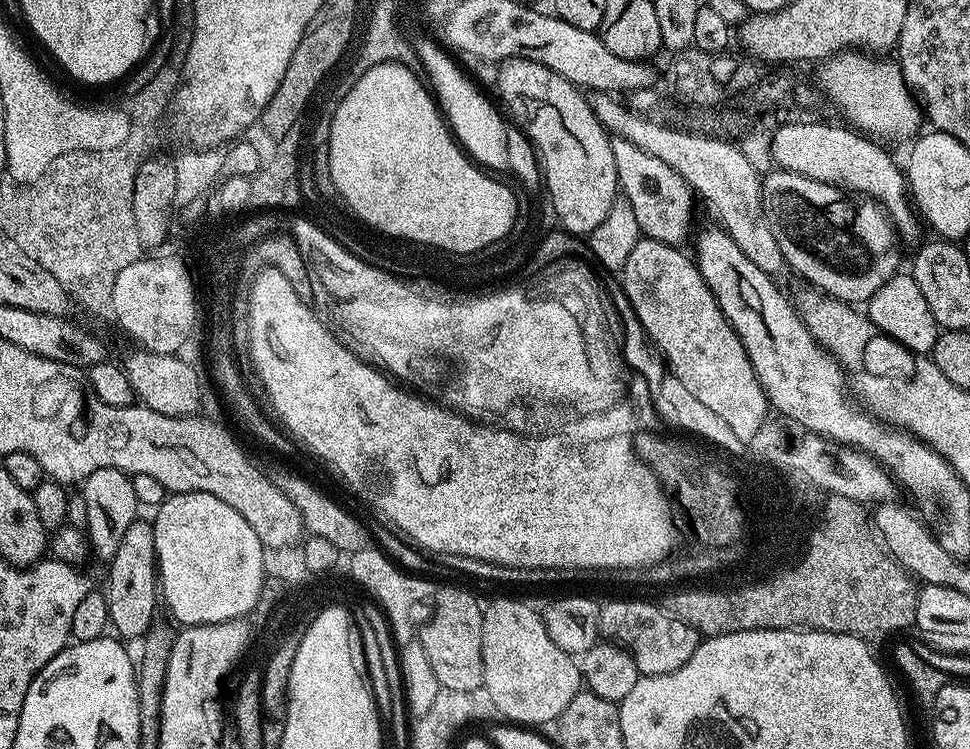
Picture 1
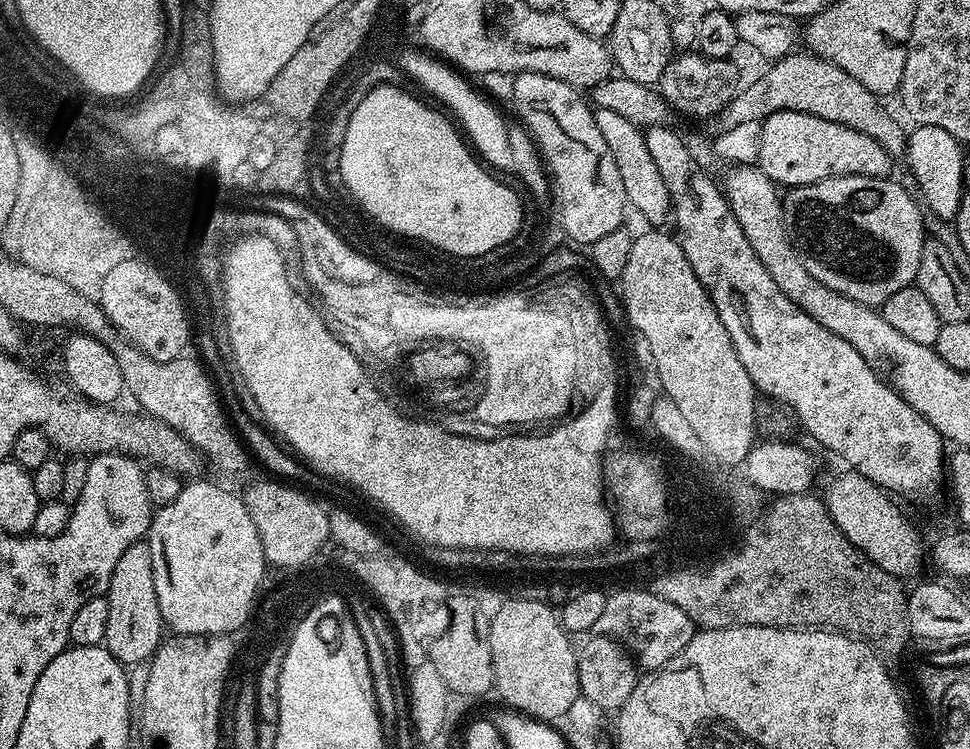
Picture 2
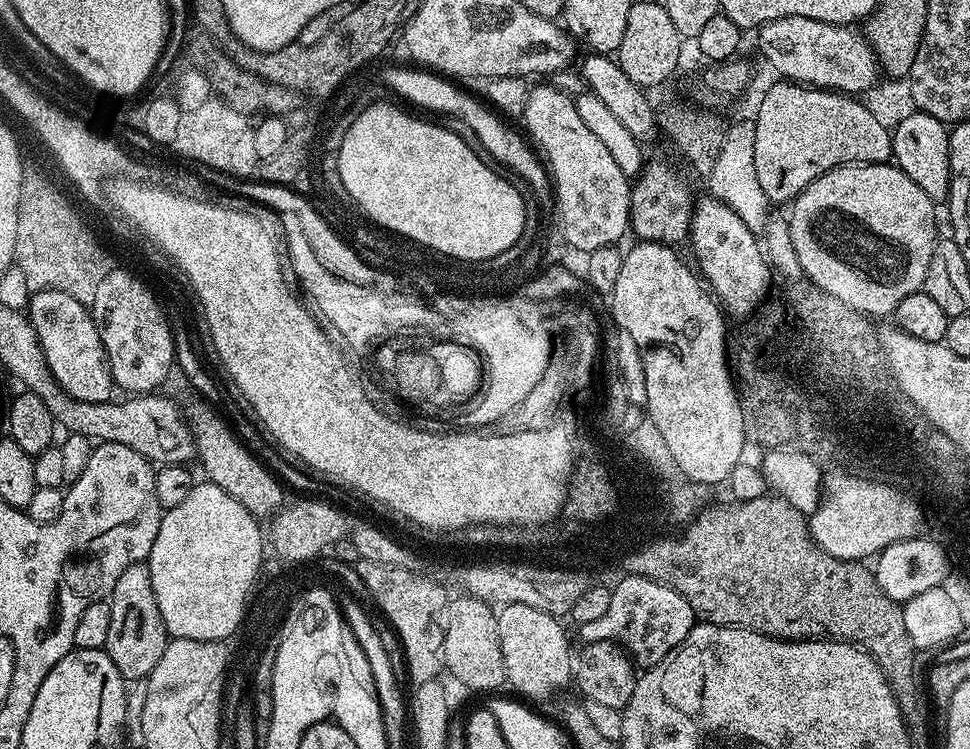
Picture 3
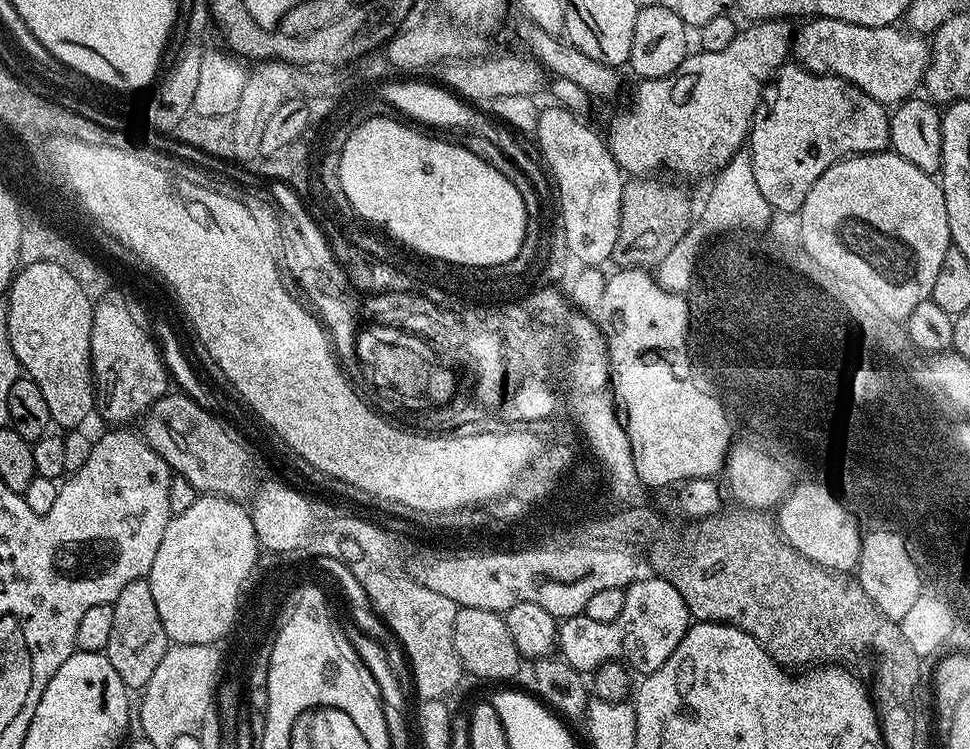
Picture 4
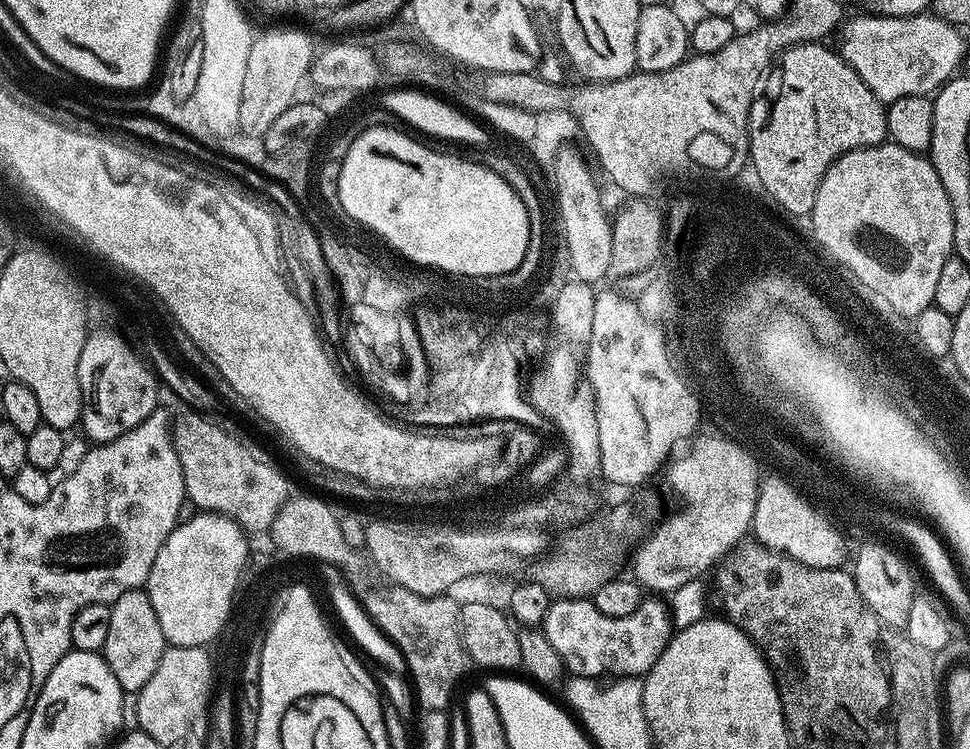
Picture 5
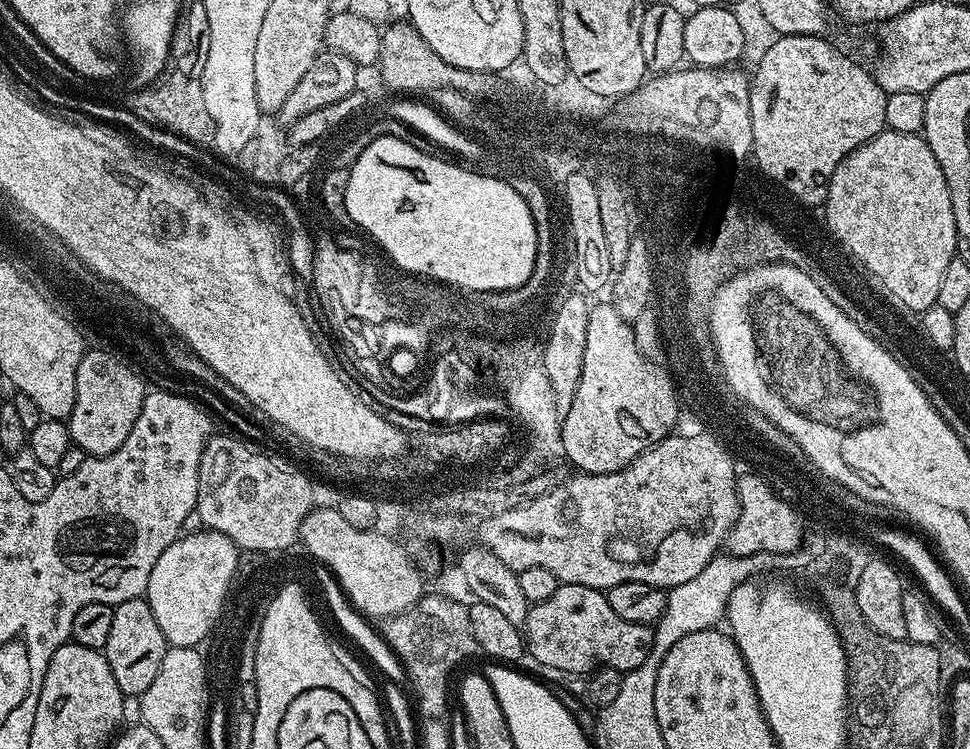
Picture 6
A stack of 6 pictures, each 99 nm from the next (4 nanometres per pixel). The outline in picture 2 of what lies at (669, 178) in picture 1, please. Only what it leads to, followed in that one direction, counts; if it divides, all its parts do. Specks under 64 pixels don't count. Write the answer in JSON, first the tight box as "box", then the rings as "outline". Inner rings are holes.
{"box":[595,108,670,225],"outline":[[[599,108],[595,113],[598,130],[602,133],[610,154],[614,154],[614,166],[618,166],[629,205],[633,209],[636,207],[652,223],[649,225],[663,225],[660,223],[670,216],[668,191],[666,182],[662,182],[662,174],[658,174],[658,166],[654,166],[654,158],[650,158],[650,150],[646,150],[642,128],[612,110]]]}

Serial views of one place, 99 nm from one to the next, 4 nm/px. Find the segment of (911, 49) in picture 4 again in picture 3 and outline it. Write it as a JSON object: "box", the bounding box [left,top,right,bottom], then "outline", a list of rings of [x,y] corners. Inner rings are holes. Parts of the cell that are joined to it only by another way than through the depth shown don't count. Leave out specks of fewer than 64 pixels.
{"box":[755,16,882,94],"outline":[[[791,16],[760,25],[755,36],[764,55],[763,63],[777,77],[833,92],[865,94],[881,79],[882,69],[871,44],[863,35],[855,36],[852,31],[851,27],[842,24]]]}

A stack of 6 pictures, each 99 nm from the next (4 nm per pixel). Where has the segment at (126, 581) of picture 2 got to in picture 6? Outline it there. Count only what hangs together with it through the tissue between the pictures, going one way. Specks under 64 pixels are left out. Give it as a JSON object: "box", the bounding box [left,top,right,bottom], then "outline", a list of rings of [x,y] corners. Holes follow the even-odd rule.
{"box":[102,599,169,697],"outline":[[[147,599],[127,600],[115,605],[114,622],[110,625],[110,634],[102,651],[110,666],[110,674],[114,674],[114,682],[118,682],[118,690],[125,696],[140,697],[150,687],[169,647],[168,639],[162,634],[162,626],[158,626]]]}

